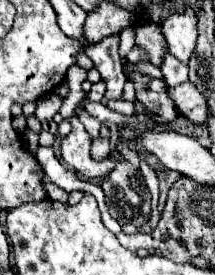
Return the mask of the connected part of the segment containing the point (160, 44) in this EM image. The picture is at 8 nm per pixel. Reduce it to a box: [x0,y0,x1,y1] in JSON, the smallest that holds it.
[135,22,165,66]

